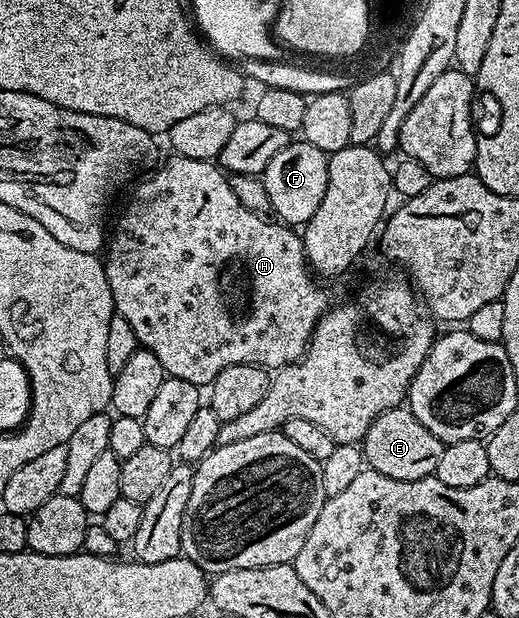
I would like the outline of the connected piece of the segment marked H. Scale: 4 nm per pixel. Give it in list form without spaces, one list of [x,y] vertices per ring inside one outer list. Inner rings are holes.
[[[173,155],[171,159],[164,165],[161,163],[151,173],[152,180],[141,179],[135,185],[137,188],[136,193],[132,196],[132,201],[125,206],[124,213],[121,214],[120,221],[116,224],[116,229],[113,232],[111,229],[110,235],[107,237],[102,263],[106,282],[110,286],[115,315],[126,318],[126,322],[130,322],[136,335],[137,345],[150,349],[154,358],[158,358],[158,362],[162,362],[168,376],[182,378],[197,386],[211,385],[212,380],[218,378],[220,371],[231,364],[257,364],[260,368],[275,370],[294,363],[308,349],[308,343],[313,330],[316,329],[317,322],[330,307],[330,299],[328,300],[327,294],[315,284],[317,281],[308,267],[301,233],[295,227],[246,210],[246,206],[242,206],[242,202],[238,202],[234,190],[230,190],[228,176],[213,161],[178,155]]]

